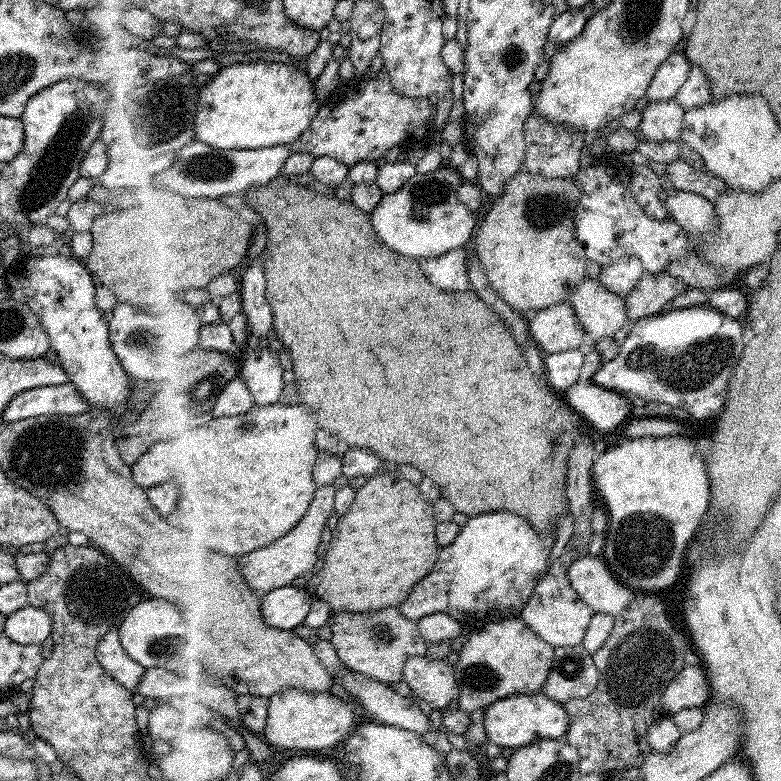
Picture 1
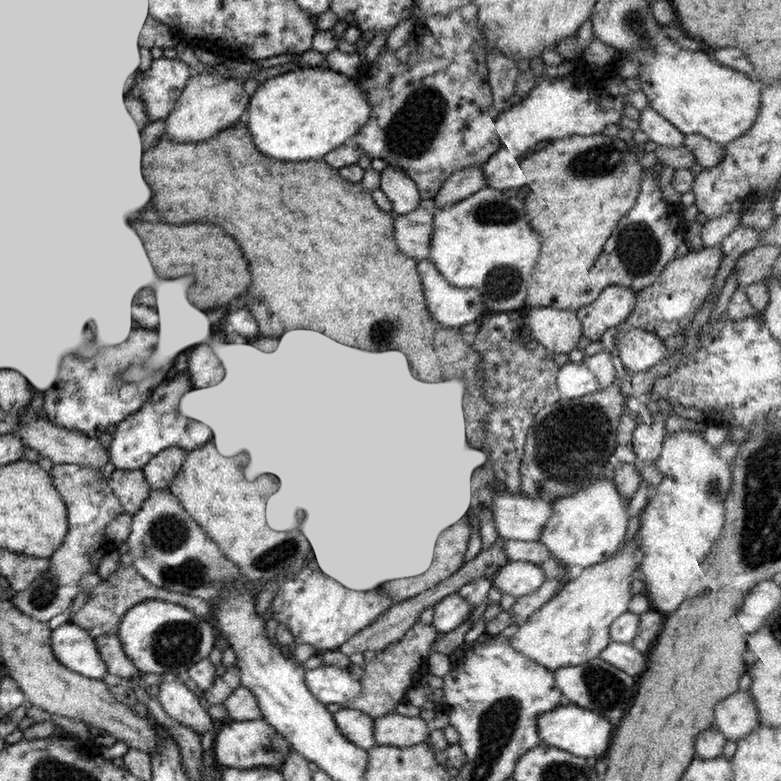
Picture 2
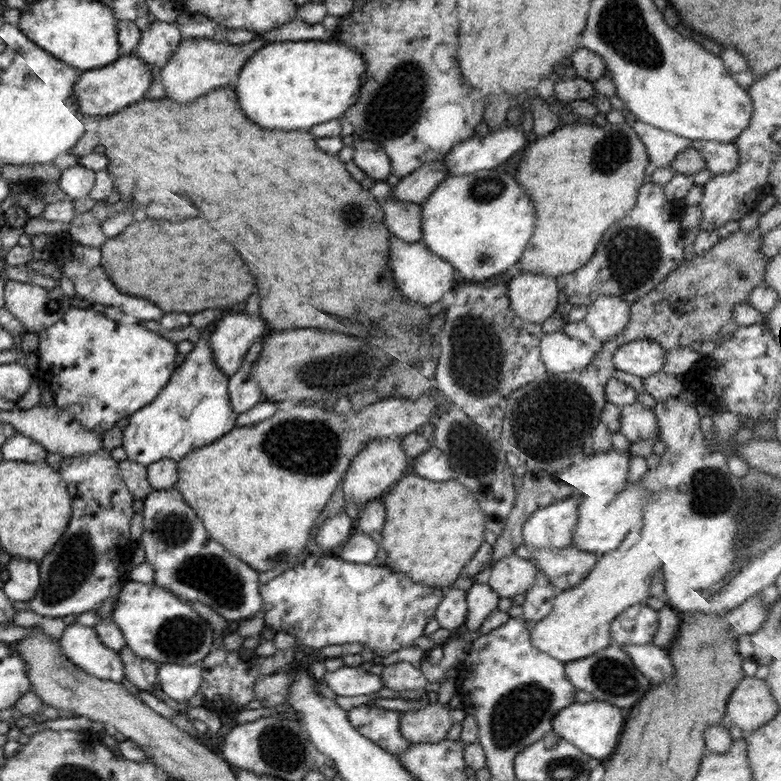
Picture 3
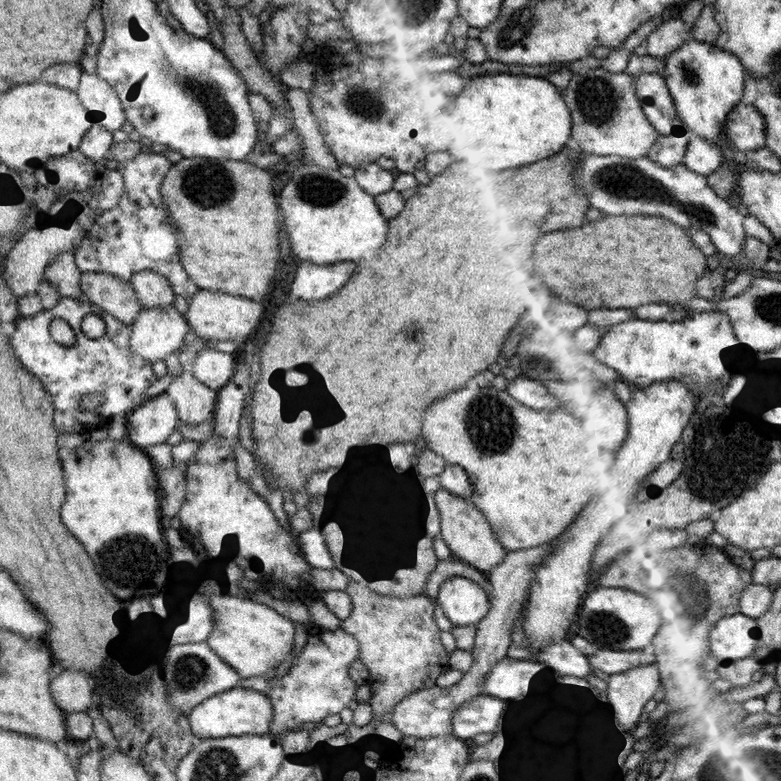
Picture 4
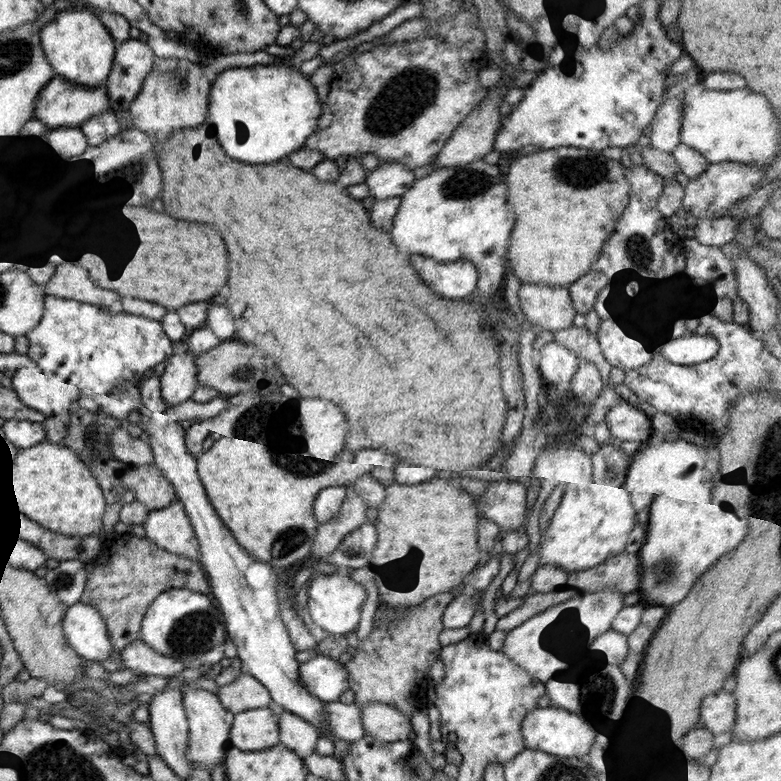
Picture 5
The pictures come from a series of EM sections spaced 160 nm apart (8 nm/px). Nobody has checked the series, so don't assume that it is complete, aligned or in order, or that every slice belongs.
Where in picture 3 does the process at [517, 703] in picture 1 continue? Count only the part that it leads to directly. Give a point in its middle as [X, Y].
[595, 727]

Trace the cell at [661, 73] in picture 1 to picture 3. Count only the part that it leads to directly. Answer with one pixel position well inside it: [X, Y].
[662, 146]

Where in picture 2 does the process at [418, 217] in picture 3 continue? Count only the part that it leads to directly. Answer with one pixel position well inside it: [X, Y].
[412, 232]

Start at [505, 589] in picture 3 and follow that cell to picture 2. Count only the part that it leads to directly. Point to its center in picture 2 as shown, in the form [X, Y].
[516, 578]

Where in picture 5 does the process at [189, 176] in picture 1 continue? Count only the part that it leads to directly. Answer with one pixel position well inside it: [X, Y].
[129, 171]

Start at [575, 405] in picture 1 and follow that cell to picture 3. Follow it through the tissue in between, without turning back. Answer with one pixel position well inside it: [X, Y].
[638, 421]

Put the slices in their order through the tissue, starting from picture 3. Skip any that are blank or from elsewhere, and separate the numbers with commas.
3, 2, 5, 4, 1

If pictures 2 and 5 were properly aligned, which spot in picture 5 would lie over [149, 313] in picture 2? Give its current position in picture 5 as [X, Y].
[133, 301]

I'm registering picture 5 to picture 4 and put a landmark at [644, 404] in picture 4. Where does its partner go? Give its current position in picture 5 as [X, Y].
[134, 391]

